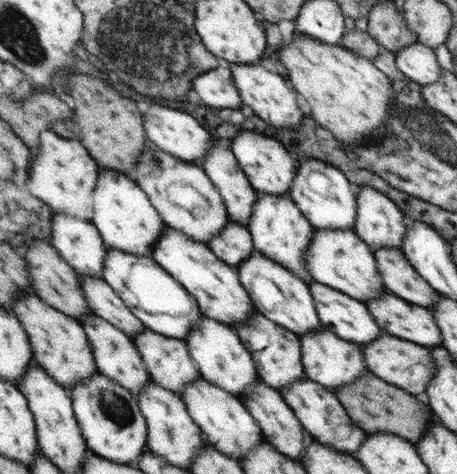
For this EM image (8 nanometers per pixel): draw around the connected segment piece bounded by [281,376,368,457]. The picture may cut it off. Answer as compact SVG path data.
M307 376L287 386L288 388L282 392L281 396L294 412L308 436L348 456L355 457L356 452L360 452L359 446L364 439L368 438L368 433L355 426L354 421L348 417L348 412L344 411L344 406L340 405L333 391L324 388Z

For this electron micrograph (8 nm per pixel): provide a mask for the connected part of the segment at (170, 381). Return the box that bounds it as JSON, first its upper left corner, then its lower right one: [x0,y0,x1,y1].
[134,328,202,396]

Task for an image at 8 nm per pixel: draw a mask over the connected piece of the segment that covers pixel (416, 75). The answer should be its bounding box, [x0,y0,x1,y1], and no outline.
[395,43,441,86]

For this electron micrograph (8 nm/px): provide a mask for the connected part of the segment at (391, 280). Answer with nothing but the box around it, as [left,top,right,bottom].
[373,248,439,310]

